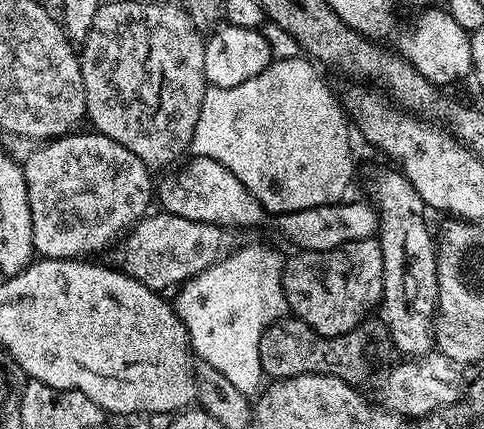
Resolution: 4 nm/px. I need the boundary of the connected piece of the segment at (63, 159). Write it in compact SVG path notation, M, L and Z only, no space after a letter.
M95 130L87 131L41 143L22 164L30 202L32 246L49 260L84 258L87 252L106 247L116 235L143 220L154 204L150 169L126 146Z

